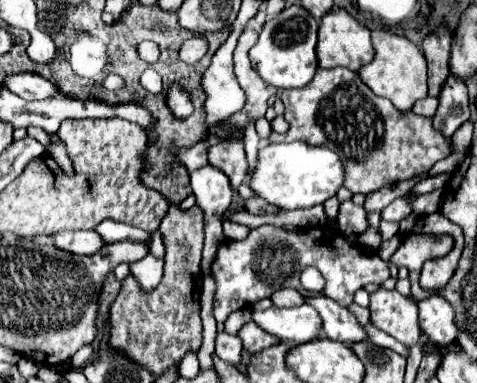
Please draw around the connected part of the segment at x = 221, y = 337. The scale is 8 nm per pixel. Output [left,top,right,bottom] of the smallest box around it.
[216,332,242,364]

